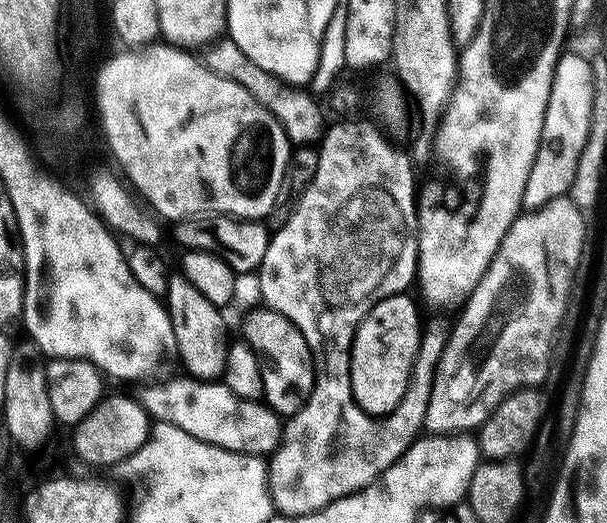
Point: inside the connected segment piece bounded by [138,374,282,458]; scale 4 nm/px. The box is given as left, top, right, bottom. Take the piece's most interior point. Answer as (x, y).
(209, 411)

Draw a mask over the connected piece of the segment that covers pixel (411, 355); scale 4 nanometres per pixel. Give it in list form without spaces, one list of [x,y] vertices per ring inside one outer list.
[[[401,294],[382,298],[362,318],[362,322],[356,328],[354,342],[352,343],[352,361],[350,362],[350,382],[352,383],[352,398],[355,407],[361,412],[368,413],[373,418],[387,416],[402,402],[402,398],[408,392],[408,383],[413,380],[412,363],[420,356],[420,312],[416,304],[411,300],[411,295]]]

